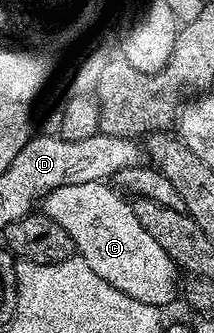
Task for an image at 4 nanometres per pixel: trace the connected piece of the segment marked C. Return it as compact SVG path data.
M91 183L85 185L63 186L49 193L42 201L42 215L49 217L69 238L73 238L76 253L85 262L89 262L89 270L97 274L105 282L109 282L117 290L121 290L129 298L137 298L137 302L164 306L175 296L175 272L177 265L168 252L163 249L161 242L137 222L137 214L130 203L126 204L106 183Z

